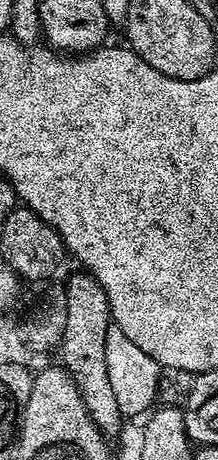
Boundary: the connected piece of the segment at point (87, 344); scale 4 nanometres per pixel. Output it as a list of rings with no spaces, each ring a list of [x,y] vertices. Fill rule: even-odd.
[[[82,269],[76,272],[76,275],[68,277],[67,285],[62,288],[65,299],[65,329],[63,339],[58,343],[57,353],[63,358],[61,360],[63,370],[69,372],[71,380],[77,385],[77,393],[81,393],[81,401],[85,401],[85,409],[89,417],[99,426],[104,436],[112,437],[111,435],[118,433],[119,426],[125,423],[125,416],[118,408],[105,365],[106,334],[113,324],[111,306],[105,297],[105,289],[101,289],[101,285],[93,276]]]

